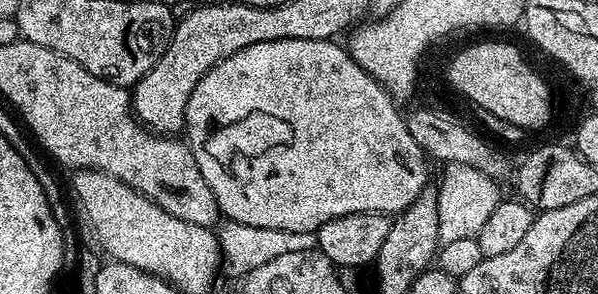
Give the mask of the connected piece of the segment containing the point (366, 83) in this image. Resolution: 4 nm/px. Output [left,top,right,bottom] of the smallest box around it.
[185,39,428,233]

